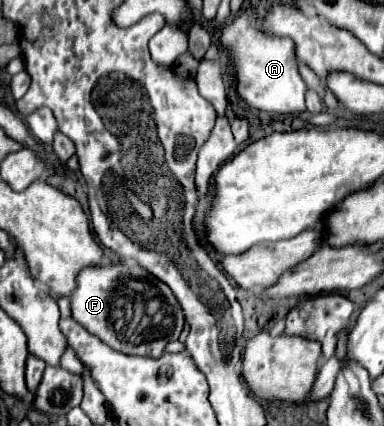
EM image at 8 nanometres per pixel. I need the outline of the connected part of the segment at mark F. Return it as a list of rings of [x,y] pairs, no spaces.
[[[105,264],[81,270],[77,290],[71,294],[71,316],[107,346],[123,354],[159,358],[165,346],[179,338],[183,312],[173,292],[139,264]]]

